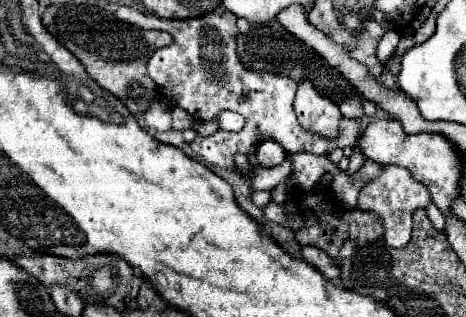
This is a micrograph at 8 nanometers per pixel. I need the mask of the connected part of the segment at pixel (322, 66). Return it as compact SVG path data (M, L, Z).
M279 21L267 23L267 25L259 25L253 27L247 35L237 35L237 55L241 59L241 63L247 69L253 71L263 71L263 73L273 73L273 75L287 75L293 81L301 83L301 81L311 81L313 87L327 99L331 99L333 103L341 103L343 99L355 95L359 101L365 101L359 93L355 93L355 87L351 87L351 83L339 75L339 71L329 69L327 61L317 53L311 51L311 47L303 45L303 41L295 39L295 35L291 35Z

